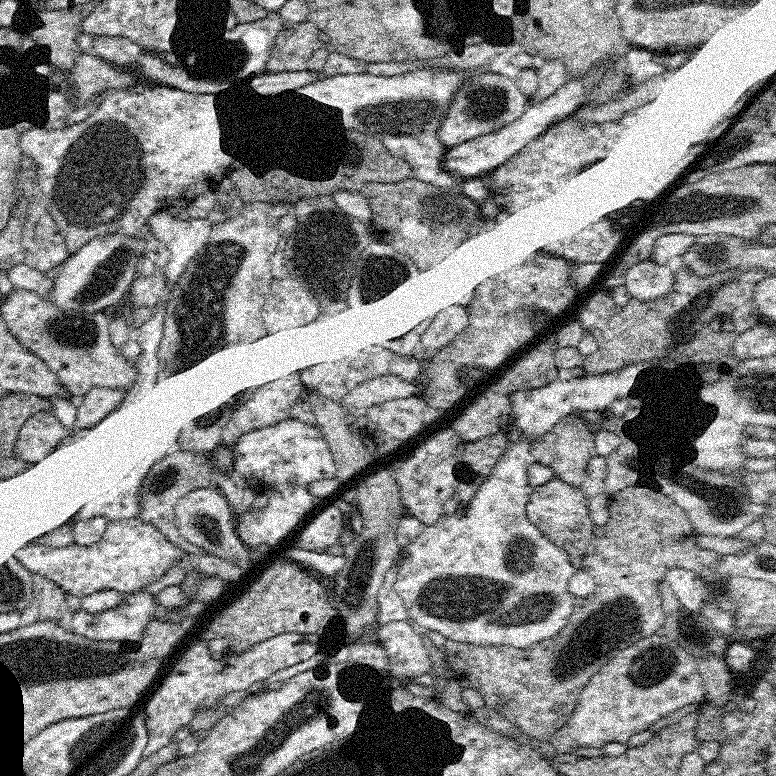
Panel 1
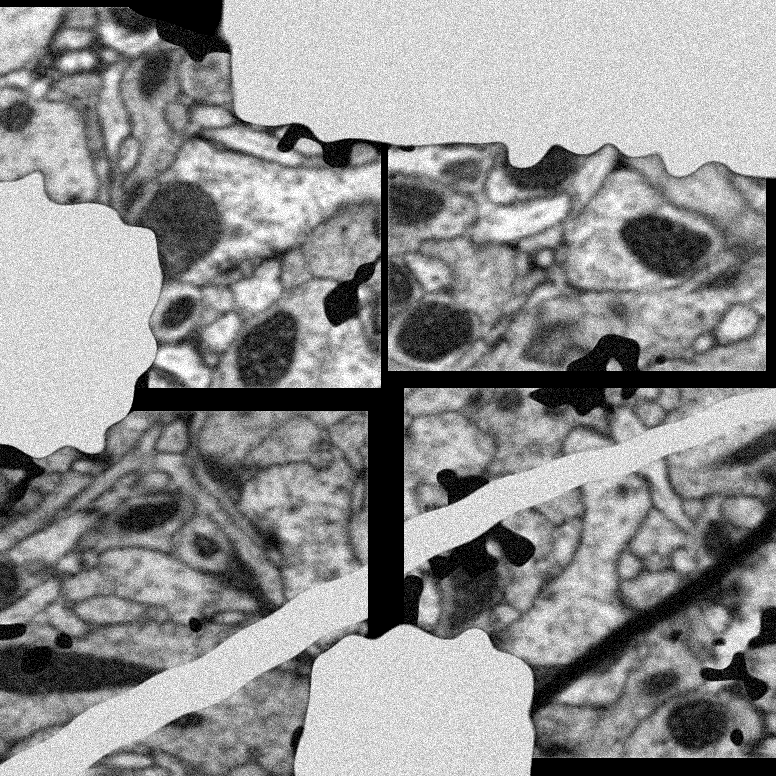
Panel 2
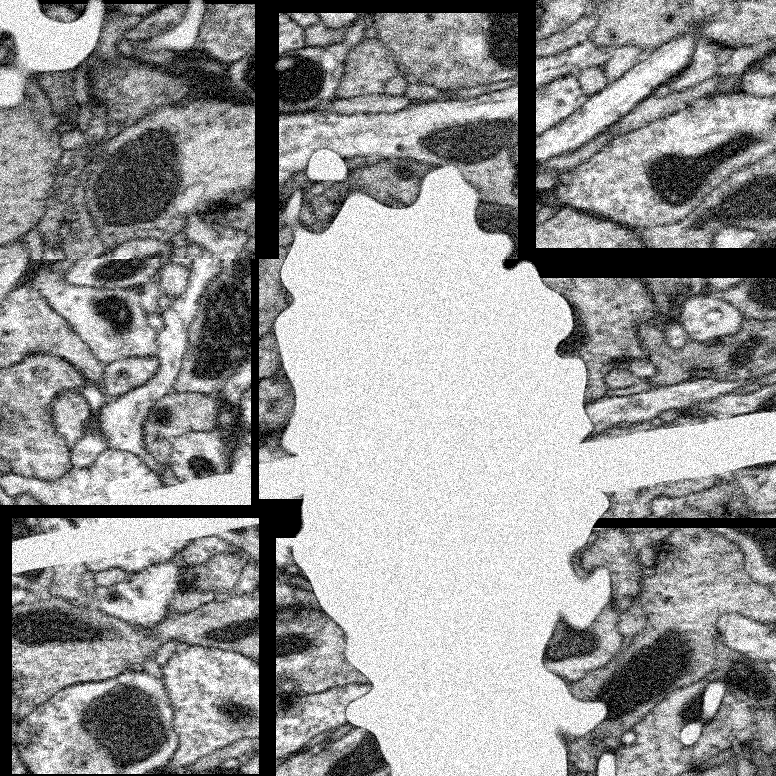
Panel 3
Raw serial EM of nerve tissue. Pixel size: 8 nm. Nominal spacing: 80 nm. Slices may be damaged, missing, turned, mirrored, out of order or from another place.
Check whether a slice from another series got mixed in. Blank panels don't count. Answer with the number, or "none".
none

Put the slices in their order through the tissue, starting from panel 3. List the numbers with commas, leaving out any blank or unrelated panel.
3, 1, 2

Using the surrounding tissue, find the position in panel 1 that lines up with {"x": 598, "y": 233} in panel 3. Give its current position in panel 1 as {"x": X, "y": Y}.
{"x": 562, "y": 267}

